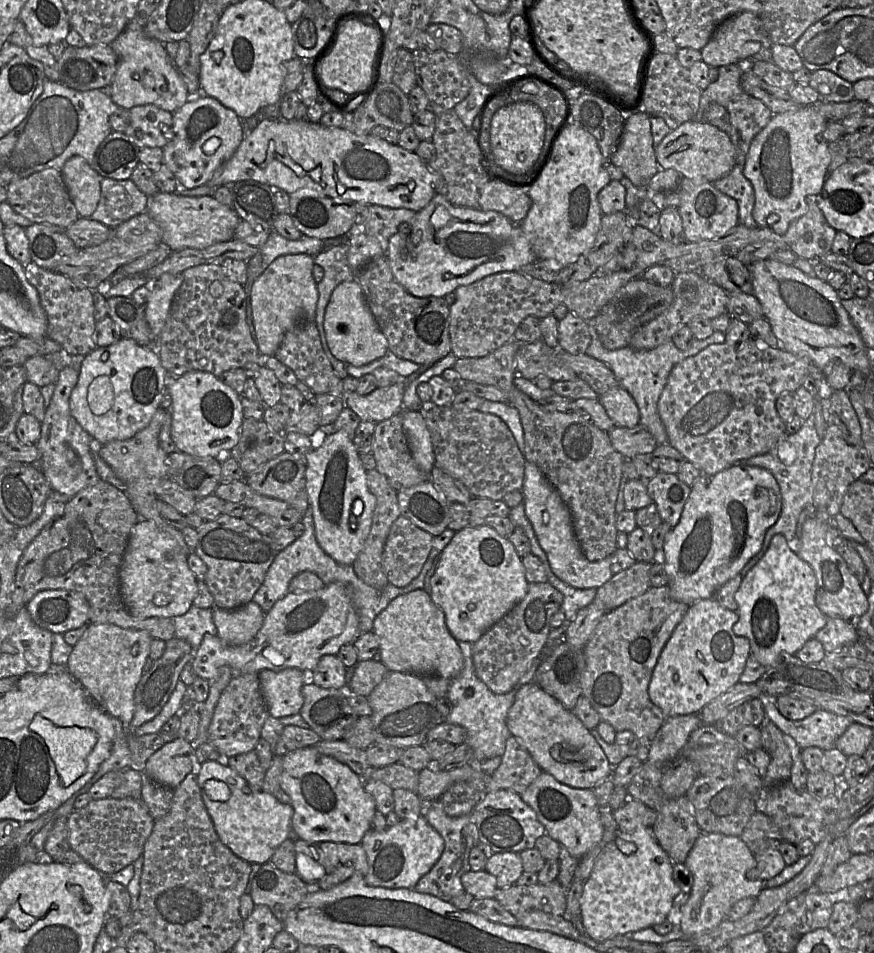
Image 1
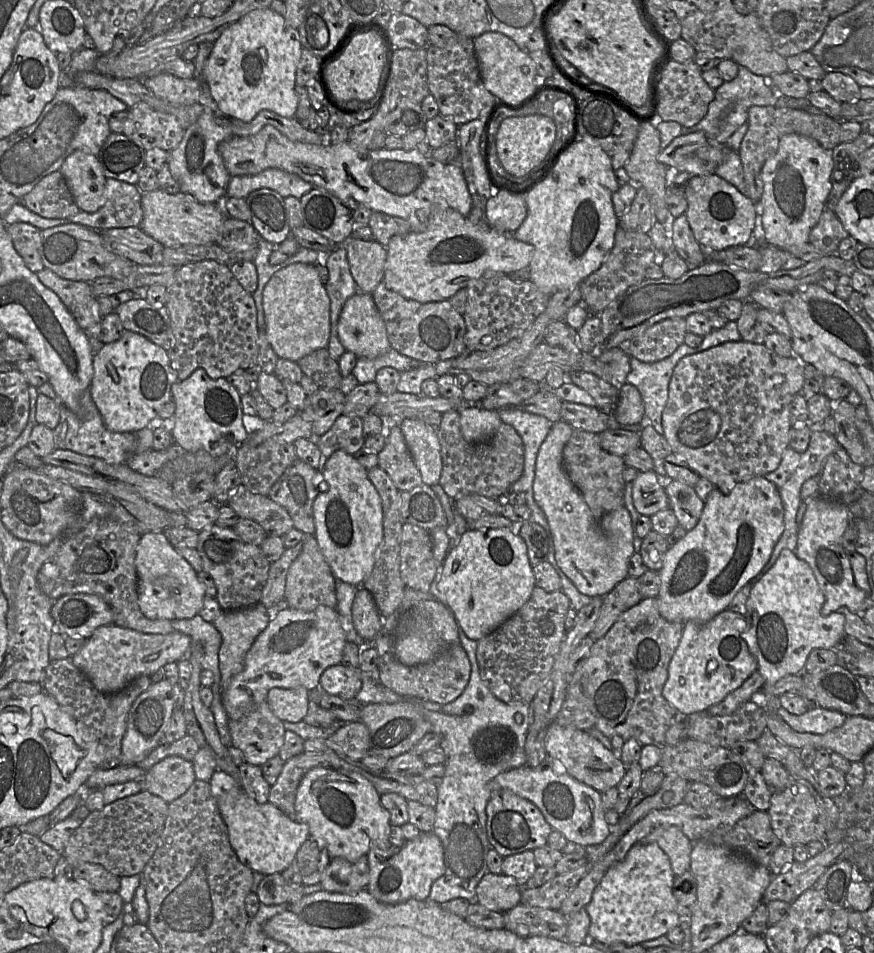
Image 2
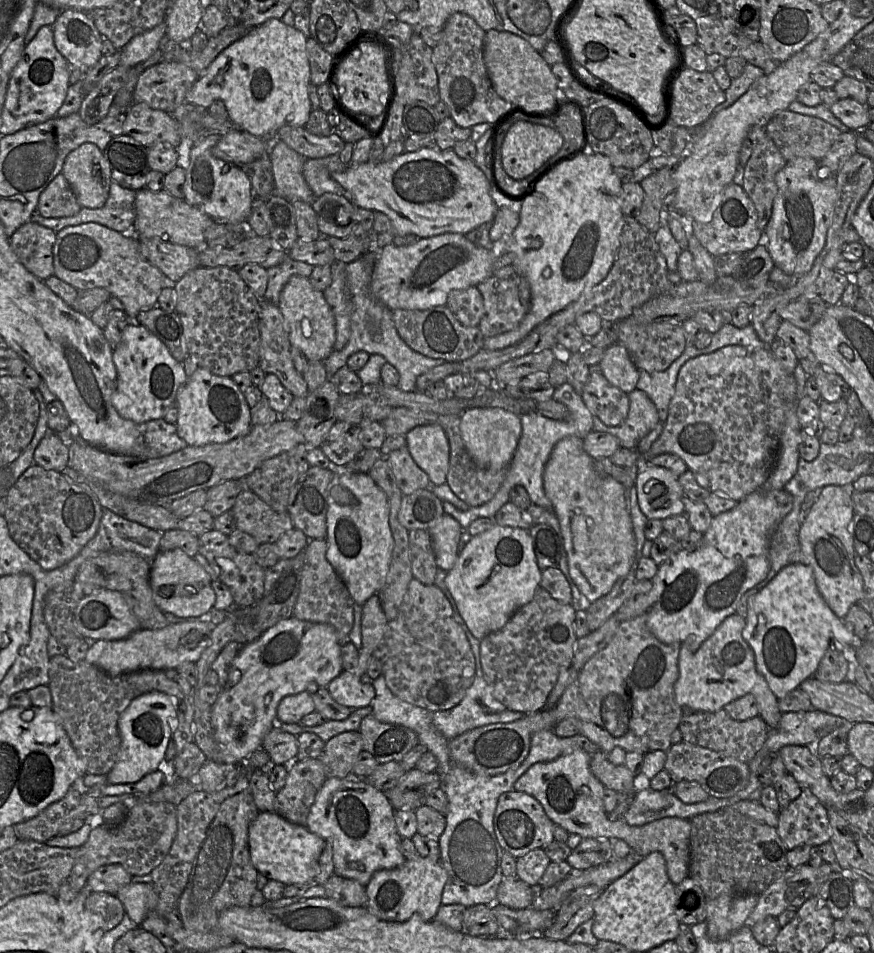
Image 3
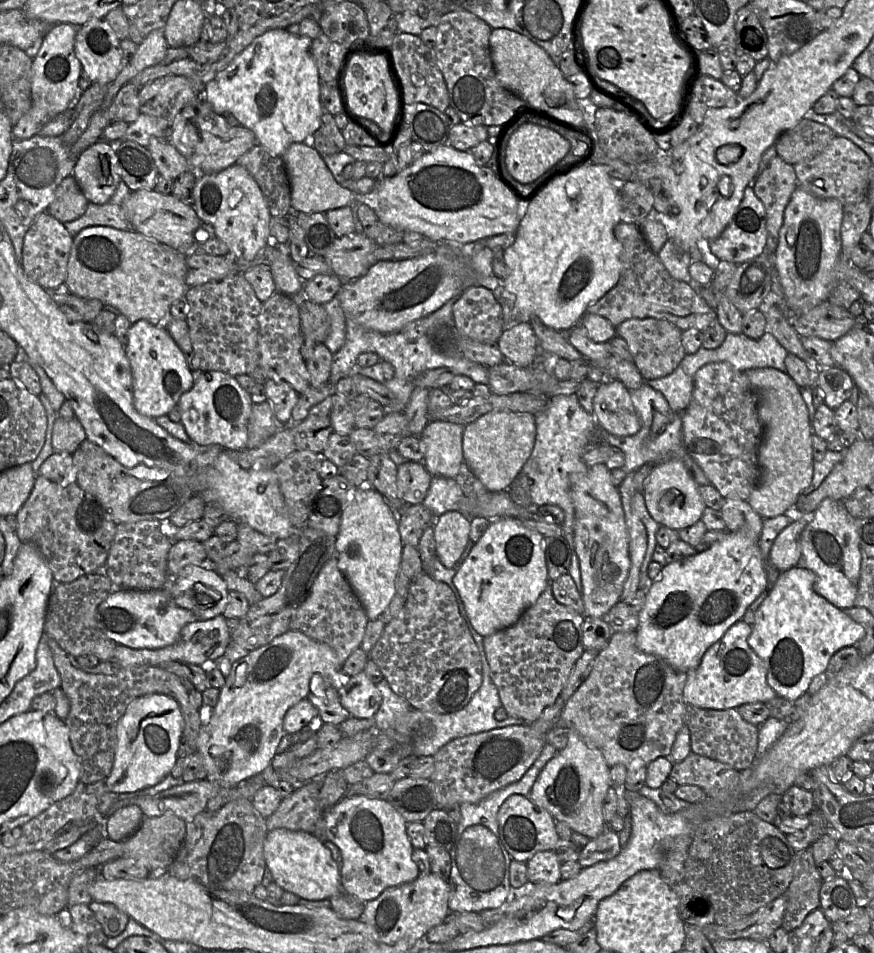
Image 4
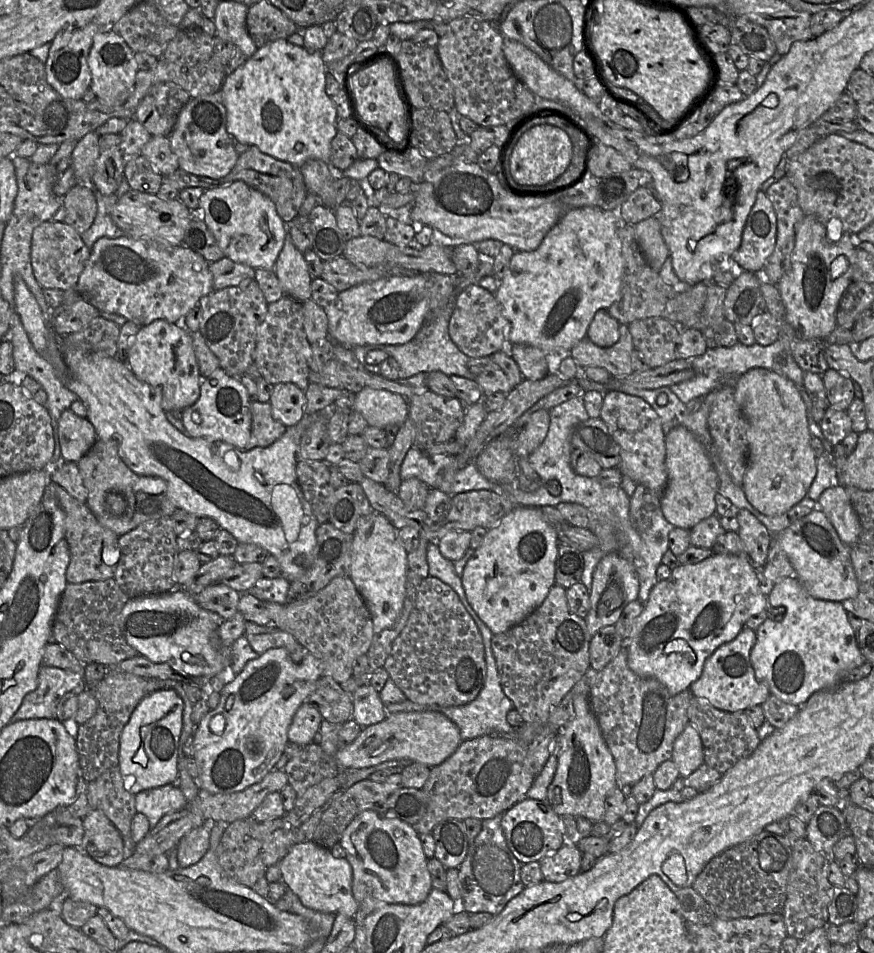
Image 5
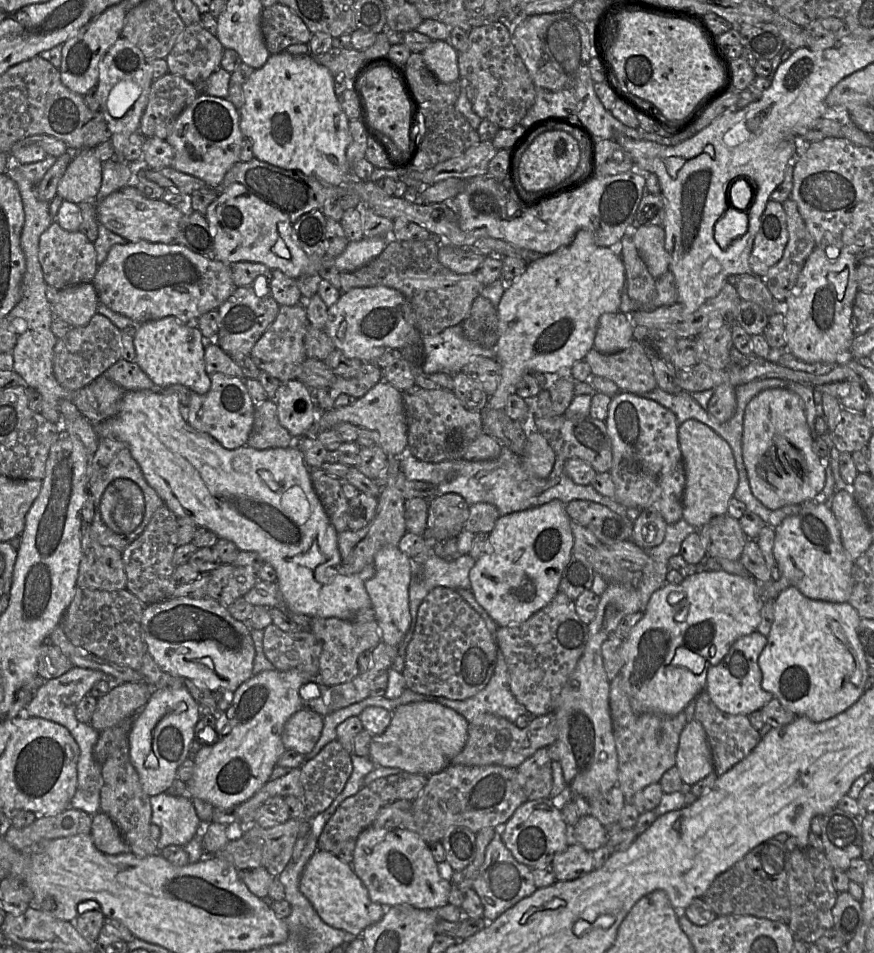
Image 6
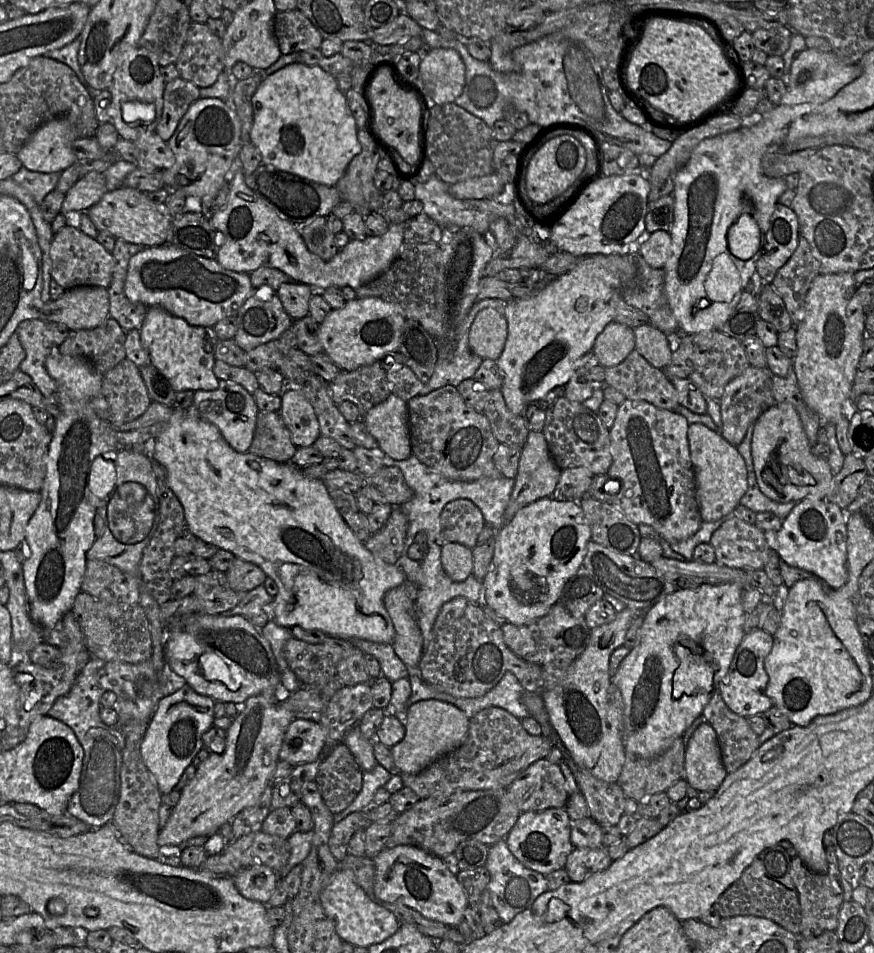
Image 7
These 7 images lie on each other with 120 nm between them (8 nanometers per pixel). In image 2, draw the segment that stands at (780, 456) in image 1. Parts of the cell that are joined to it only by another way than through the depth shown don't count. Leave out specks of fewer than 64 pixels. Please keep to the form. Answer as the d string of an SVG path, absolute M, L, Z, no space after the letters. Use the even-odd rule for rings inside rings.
M813 426L807 450L803 453L799 453L789 446L782 454L782 459L778 468L764 476L775 484L782 499L784 506L784 530L773 549L769 561L761 572L749 582L750 584L754 585L773 566L783 549L795 552L798 540L797 512L802 503L802 485L808 479L819 476L827 457L835 452L839 447L840 444L833 435L828 434L819 426Z

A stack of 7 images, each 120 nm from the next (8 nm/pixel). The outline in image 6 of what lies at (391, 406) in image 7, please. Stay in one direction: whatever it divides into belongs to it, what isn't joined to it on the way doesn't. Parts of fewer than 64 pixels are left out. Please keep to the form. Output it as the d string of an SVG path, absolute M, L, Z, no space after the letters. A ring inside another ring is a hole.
M382 380L370 389L363 397L345 407L320 411L312 431L306 436L317 436L319 431L332 428L333 426L348 422L357 427L366 428L375 433L378 445L391 457L402 457L407 453L407 422L404 412L403 393L391 384Z

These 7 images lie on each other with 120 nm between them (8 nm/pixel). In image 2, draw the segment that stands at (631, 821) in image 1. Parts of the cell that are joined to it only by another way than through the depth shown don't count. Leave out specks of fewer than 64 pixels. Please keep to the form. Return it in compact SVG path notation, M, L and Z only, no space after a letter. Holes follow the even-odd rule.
M743 796L724 798L724 800L717 802L715 805L701 810L695 809L684 803L676 805L672 808L652 810L625 832L612 850L601 859L601 864L607 867L607 870L610 869L625 858L633 845L639 843L646 835L657 827L678 827L692 842L694 842L703 839L703 837L719 826L735 824L739 820L749 816L754 812L754 810L755 808L753 805Z

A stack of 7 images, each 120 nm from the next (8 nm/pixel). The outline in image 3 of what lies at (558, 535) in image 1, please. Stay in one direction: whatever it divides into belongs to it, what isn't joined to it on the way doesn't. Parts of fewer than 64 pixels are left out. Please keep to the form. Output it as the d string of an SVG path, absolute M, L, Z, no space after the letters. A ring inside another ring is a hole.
M567 436L555 444L543 472L544 492L559 520L570 576L580 593L590 603L608 594L617 580L629 572L636 553L636 539L624 486L611 475L598 475L593 461L594 459L584 451L583 439Z

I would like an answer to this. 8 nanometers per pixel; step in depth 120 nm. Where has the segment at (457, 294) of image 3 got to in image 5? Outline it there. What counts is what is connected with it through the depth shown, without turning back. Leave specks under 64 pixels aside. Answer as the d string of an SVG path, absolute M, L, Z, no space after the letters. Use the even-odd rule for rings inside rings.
M471 284L454 299L454 310L449 319L448 332L458 348L470 358L488 357L506 349L506 319L493 293Z

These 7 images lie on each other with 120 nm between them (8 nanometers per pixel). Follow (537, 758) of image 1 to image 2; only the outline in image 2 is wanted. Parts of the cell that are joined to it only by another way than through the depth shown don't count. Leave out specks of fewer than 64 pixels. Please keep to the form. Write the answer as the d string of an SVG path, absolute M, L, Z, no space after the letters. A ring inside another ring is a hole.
M554 721L546 730L544 746L548 757L557 760L568 774L600 793L611 787L617 787L625 775L626 766L618 754L606 749L599 740L587 731L577 729L574 726L560 725Z

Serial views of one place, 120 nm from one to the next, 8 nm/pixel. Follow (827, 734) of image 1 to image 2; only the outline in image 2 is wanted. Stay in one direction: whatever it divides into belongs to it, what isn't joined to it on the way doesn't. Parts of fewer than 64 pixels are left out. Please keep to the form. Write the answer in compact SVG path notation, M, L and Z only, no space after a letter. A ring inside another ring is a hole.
M781 705L776 709L777 714L796 732L825 734L835 728L841 727L847 715L838 711L812 706L802 715L794 715Z

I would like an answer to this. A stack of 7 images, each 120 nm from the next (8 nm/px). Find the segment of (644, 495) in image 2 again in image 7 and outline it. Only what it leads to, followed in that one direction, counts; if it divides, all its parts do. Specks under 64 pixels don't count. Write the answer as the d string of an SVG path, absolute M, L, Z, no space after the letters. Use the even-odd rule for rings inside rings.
M701 423L689 424L687 437L695 475L696 499L702 521L712 522L728 514L734 514L748 488L744 458L736 446Z

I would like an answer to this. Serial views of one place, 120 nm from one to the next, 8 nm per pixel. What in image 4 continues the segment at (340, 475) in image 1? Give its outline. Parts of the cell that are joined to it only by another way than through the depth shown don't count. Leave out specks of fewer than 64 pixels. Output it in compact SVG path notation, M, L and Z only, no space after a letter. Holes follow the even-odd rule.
M356 487L351 502L343 511L336 536L337 566L352 587L369 620L377 620L396 592L403 542L396 513L375 489Z

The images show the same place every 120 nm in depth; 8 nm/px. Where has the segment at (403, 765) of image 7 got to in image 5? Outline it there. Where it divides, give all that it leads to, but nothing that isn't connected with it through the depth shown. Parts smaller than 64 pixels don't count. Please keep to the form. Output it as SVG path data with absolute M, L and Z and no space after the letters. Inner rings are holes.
M399 712L362 728L359 736L339 749L334 757L342 769L373 767L397 759L419 762L432 768L448 759L462 741L457 725L442 713Z

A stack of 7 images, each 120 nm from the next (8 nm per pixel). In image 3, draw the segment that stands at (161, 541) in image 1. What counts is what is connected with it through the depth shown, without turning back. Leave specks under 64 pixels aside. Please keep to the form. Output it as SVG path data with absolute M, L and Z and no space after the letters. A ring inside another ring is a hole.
M180 549L159 551L151 563L150 586L155 604L162 612L187 621L204 619L214 608L216 597L211 582L203 567Z

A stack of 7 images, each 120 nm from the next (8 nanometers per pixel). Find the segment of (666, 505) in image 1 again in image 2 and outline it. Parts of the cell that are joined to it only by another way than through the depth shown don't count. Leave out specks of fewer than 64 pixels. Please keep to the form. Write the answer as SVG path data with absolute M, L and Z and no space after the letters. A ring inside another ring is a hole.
M662 479L669 508L675 513L679 526L687 531L693 529L703 512L704 501L696 494L693 487L675 480Z

